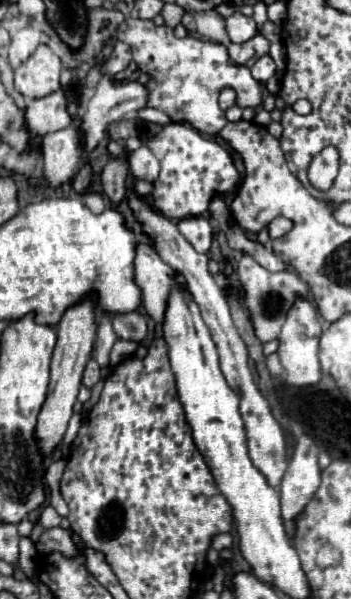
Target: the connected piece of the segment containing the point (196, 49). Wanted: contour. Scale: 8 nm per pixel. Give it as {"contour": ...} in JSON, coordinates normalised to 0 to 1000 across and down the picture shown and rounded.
{"contour":[[[356,30],[339,43],[333,67],[373,77],[379,100],[405,122],[430,124],[419,137],[425,147],[425,180],[470,187],[493,204],[533,204],[578,224],[618,224],[641,207],[641,187],[624,180],[624,154],[658,144],[675,154],[675,177],[726,180],[744,174],[744,140],[715,127],[704,110],[675,110],[652,100],[647,80],[618,70],[584,70],[561,63],[499,63],[481,43],[442,43],[436,33]]]}

